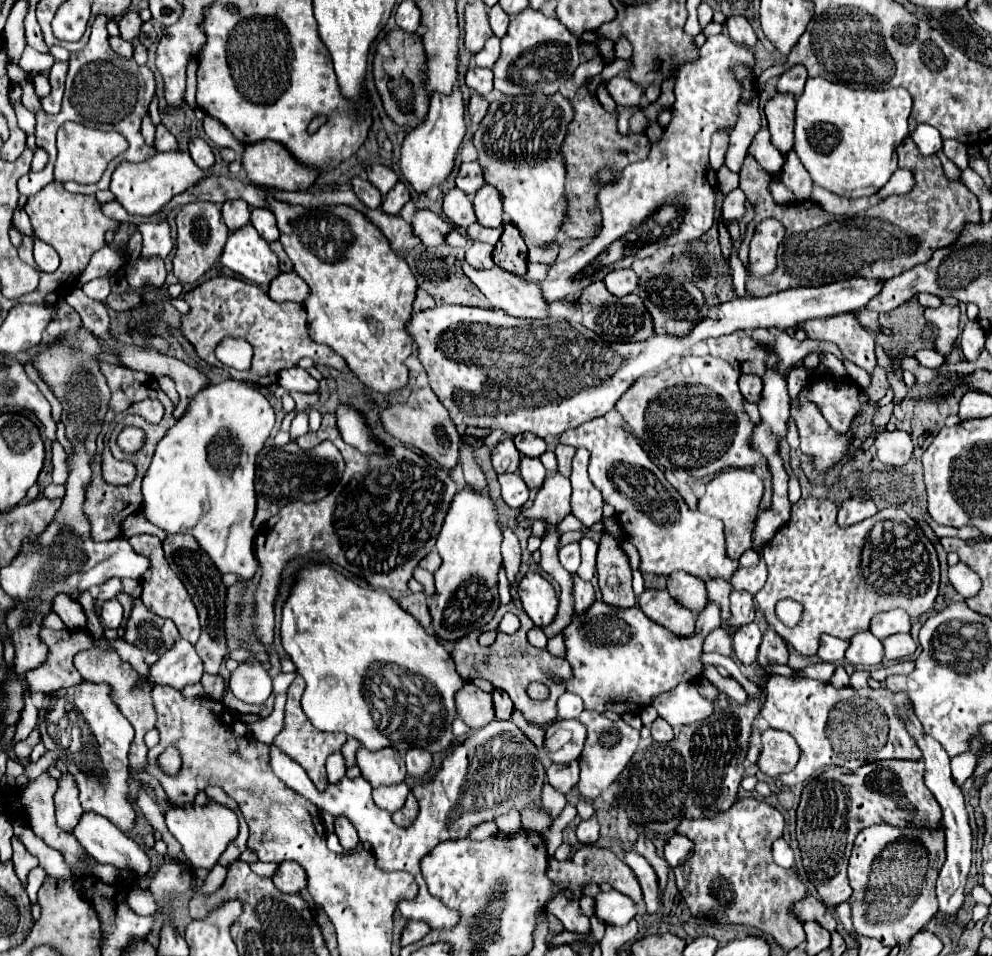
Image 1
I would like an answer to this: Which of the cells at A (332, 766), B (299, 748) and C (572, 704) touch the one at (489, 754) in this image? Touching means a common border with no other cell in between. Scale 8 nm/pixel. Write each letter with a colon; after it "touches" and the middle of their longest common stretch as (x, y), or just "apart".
A: touches (337, 782)
B: touches (301, 767)
C: apart

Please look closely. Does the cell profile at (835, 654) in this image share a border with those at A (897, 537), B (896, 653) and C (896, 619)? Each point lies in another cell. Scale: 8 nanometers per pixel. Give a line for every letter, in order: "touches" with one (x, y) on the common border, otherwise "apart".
A: touches (829, 635)
B: apart
C: apart

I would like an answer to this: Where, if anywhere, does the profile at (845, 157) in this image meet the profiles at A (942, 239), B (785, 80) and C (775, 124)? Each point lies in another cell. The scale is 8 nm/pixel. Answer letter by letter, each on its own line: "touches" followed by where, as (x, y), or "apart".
A: touches (897, 148)
B: touches (803, 89)
C: touches (794, 124)

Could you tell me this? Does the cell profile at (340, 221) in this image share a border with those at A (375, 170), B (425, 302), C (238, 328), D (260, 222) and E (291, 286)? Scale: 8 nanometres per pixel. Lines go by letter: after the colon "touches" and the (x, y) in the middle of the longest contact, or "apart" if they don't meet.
A: apart
B: touches (413, 300)
C: touches (323, 343)
D: touches (276, 221)
E: touches (305, 283)

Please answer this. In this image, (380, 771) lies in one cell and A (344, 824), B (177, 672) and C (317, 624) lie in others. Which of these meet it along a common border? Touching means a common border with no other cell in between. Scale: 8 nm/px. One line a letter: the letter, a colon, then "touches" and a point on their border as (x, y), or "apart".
A: apart
B: apart
C: touches (381, 748)

